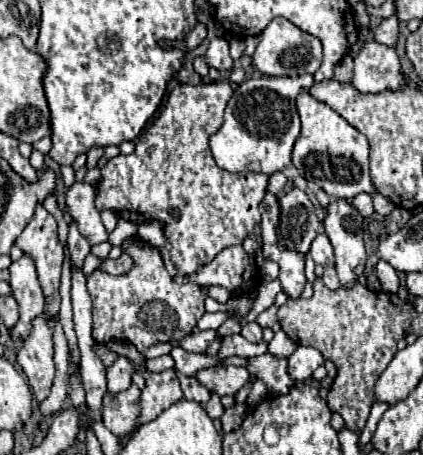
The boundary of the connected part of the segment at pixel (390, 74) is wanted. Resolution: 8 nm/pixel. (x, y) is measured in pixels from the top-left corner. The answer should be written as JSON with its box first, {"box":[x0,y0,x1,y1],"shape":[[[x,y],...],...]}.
{"box":[352,40,404,92],"shape":[[[376,40],[364,42],[354,58],[352,84],[360,92],[382,92],[402,86],[404,76],[396,50]]]}

